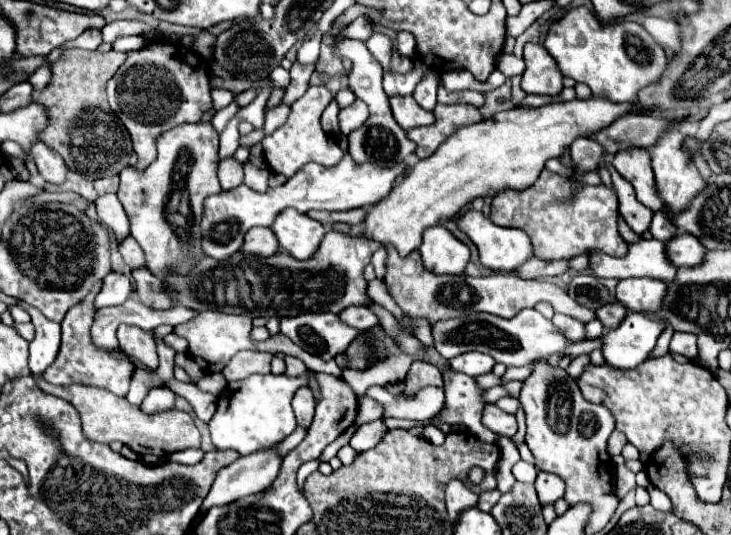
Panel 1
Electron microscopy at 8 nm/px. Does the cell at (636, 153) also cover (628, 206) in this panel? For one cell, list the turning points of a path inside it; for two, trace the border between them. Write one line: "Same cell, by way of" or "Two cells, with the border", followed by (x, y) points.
Two cells, with the border (609, 161), (615, 167), (615, 170), (627, 182), (633, 185), (637, 200), (654, 213)

